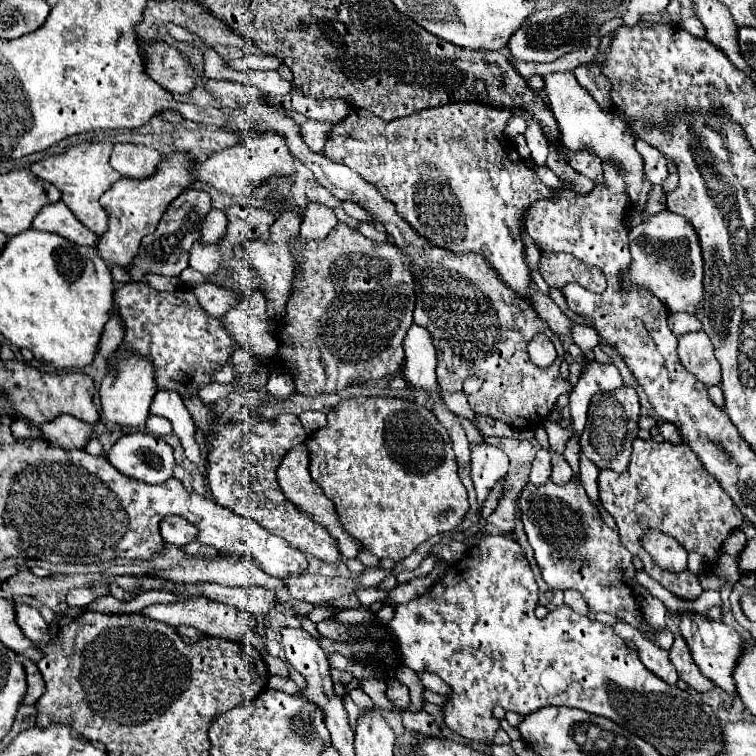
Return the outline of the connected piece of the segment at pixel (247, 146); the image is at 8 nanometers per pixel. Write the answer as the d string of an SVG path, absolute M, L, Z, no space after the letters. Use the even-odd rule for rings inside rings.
M267 132L259 138L239 142L231 148L225 148L219 154L213 154L205 162L195 164L197 180L233 196L249 196L257 186L265 184L269 178L291 176L291 174L295 174L293 156L285 146L285 140L275 132Z

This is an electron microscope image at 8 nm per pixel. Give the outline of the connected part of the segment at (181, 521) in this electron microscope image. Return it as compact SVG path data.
M167 516L161 522L161 536L165 542L181 548L197 538L197 528L193 528L193 524L187 524L187 520L181 516Z

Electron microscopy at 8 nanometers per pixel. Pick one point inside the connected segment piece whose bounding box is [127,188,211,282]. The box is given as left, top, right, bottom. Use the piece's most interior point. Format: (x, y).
(166, 251)

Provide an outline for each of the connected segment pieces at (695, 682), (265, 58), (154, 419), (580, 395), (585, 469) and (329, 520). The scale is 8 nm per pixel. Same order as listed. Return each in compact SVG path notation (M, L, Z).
M677 634L677 636L675 636L675 642L673 642L671 650L669 650L669 658L671 658L671 662L675 664L675 668L677 668L677 672L679 672L679 678L685 680L685 682L687 682L693 690L697 690L697 692L705 692L705 690L713 688L715 684L699 672L697 664L693 662L691 652L689 652L687 648L683 648L683 646L687 646L687 644L685 644L683 636Z
M246 54L242 58L231 62L235 70L268 71L275 70L287 81L292 83L293 75L290 69L283 62L273 55Z
M149 416L149 420L147 420L147 430L149 430L151 434L155 434L155 436L165 436L165 434L173 432L171 428L173 428L173 426L171 426L169 420L165 420L163 416Z
M587 364L587 370L579 378L577 386L573 388L569 396L569 408L573 418L573 436L579 438L583 432L583 426L587 422L587 408L589 400L597 392L611 392L623 386L623 378L619 370L613 364Z
M581 454L579 466L581 466L581 474L579 474L581 484L583 484L589 500L593 500L593 504L599 506L599 496L597 496L597 476L599 476L599 470L597 470L597 466L595 466L593 462L589 462L583 454Z
M299 444L295 448L291 448L283 462L279 464L277 468L277 482L281 484L281 492L285 492L285 496L289 496L289 500L293 500L293 504L297 504L297 508L301 508L303 512L307 512L313 520L317 520L317 524L321 524L323 528L329 528L331 536L335 536L337 540L337 546L339 546L339 552L343 558L355 558L359 554L359 542L349 536L345 532L345 528L341 526L339 522L339 516L335 512L335 504L321 492L321 488L313 482L313 478L309 476L309 452L305 448L305 444Z

